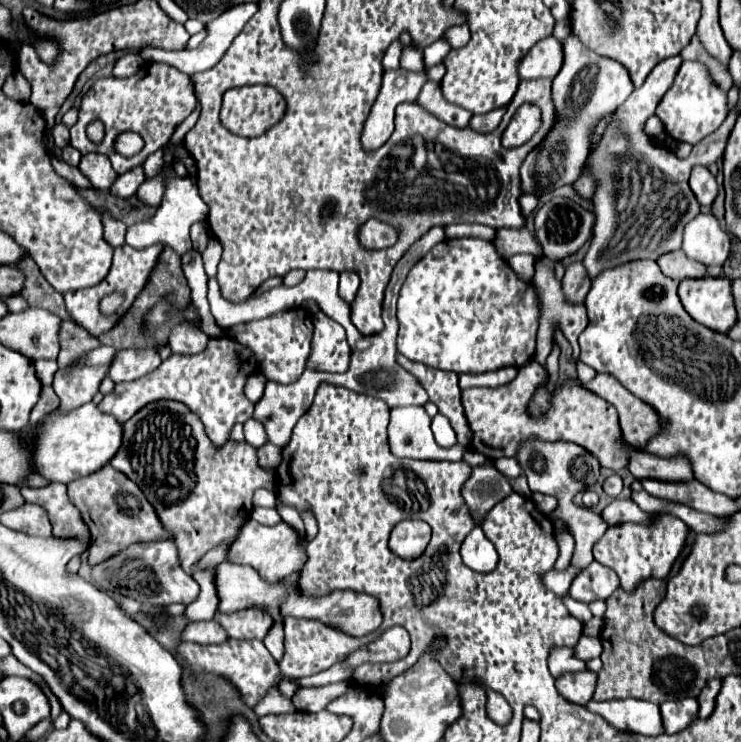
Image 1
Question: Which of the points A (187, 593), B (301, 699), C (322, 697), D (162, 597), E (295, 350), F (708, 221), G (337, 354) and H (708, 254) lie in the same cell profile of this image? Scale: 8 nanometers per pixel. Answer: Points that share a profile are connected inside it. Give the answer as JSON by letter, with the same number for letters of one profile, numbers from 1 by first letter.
{"A":1,"B":2,"C":2,"D":1,"E":3,"F":4,"G":5,"H":4}

